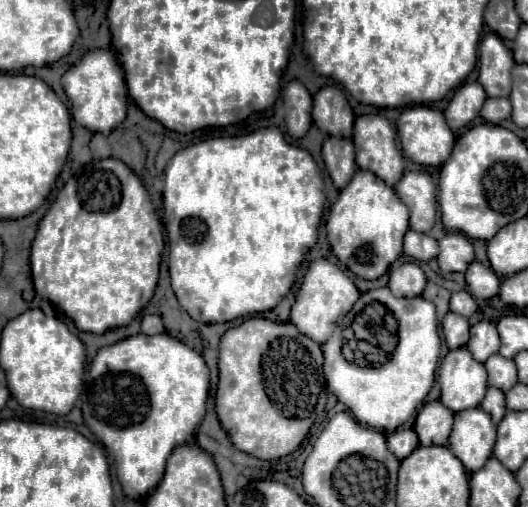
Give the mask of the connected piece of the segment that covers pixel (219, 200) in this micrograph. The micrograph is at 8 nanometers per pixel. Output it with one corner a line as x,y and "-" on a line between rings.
274,126
245,135
202,140
176,152
172,156
172,160
168,162
166,174
164,174
164,226
166,226
170,246
162,255
161,261
167,261
171,288
176,294
180,306
190,314
190,318
194,318
198,322
230,322
234,318
272,310
288,294
288,290
294,282
294,272
296,272
298,264
304,260
304,254
318,240
318,224
320,224
324,200
326,200
322,188
324,188
322,174
320,174
320,168
314,162
312,154
304,148
298,148
298,146
292,146
286,142
284,134

